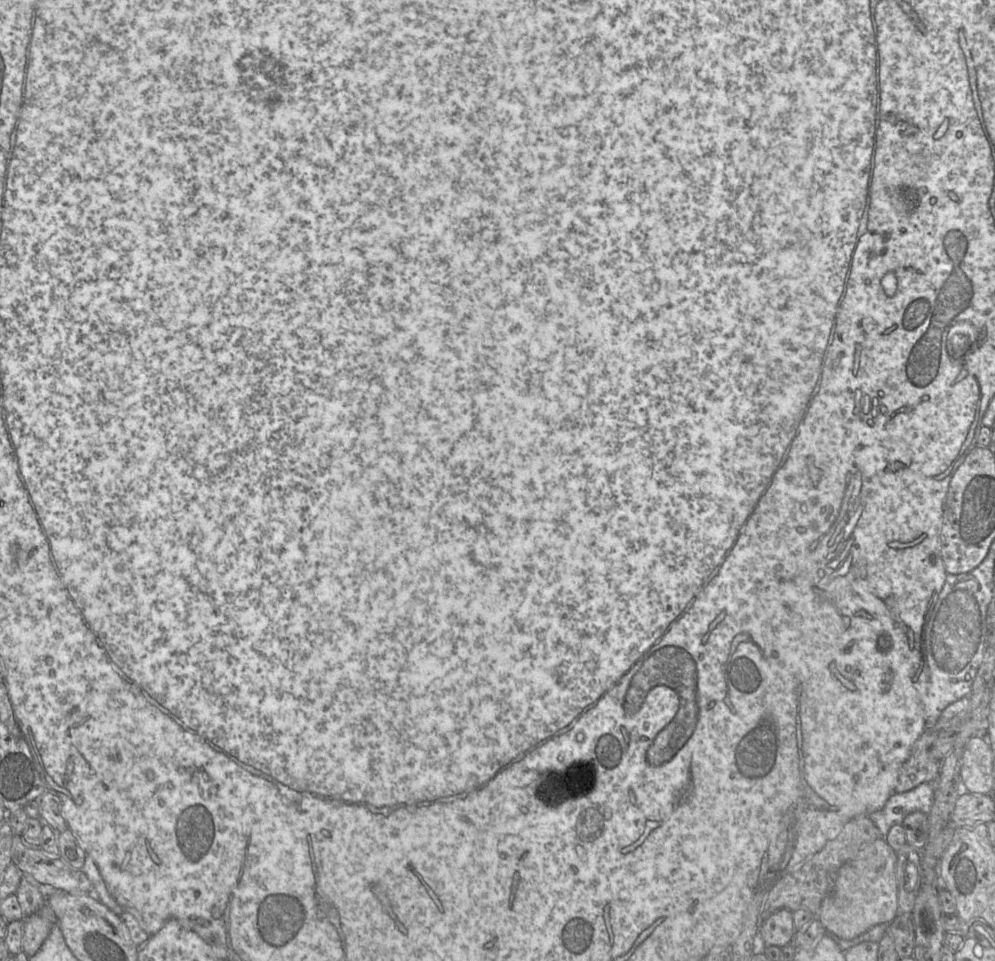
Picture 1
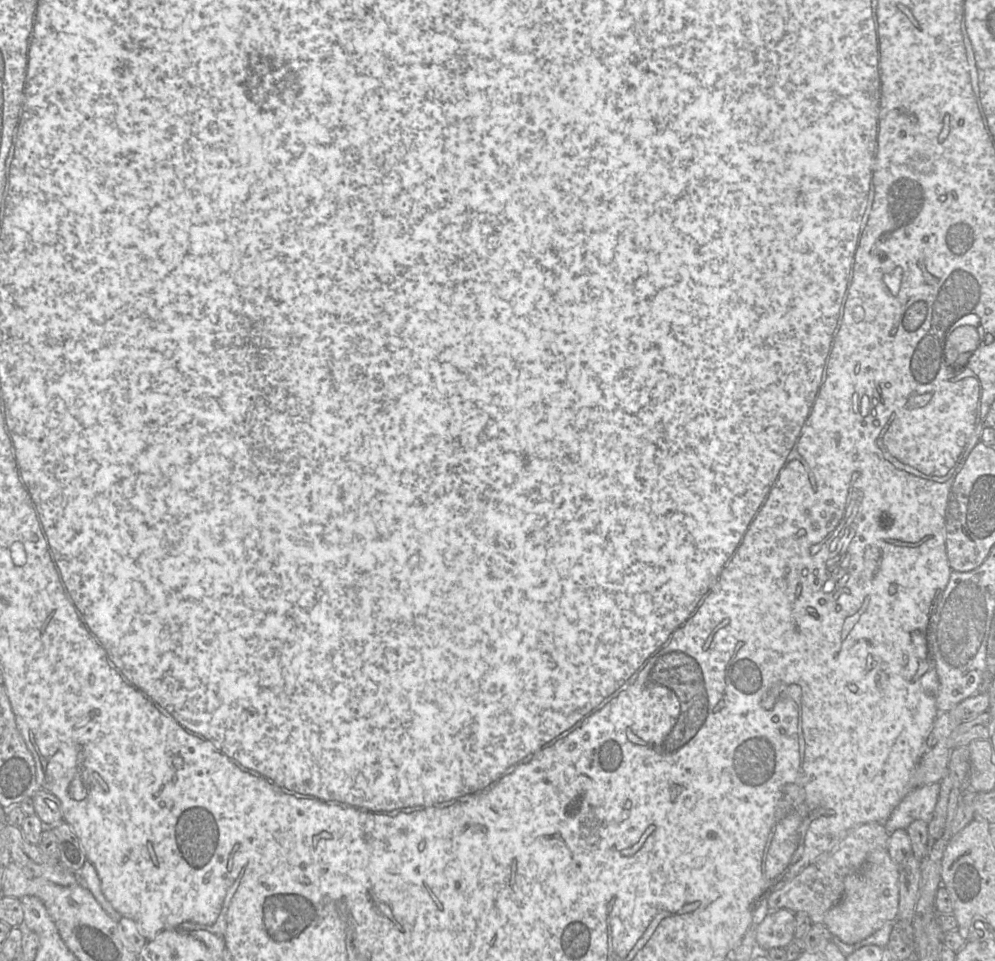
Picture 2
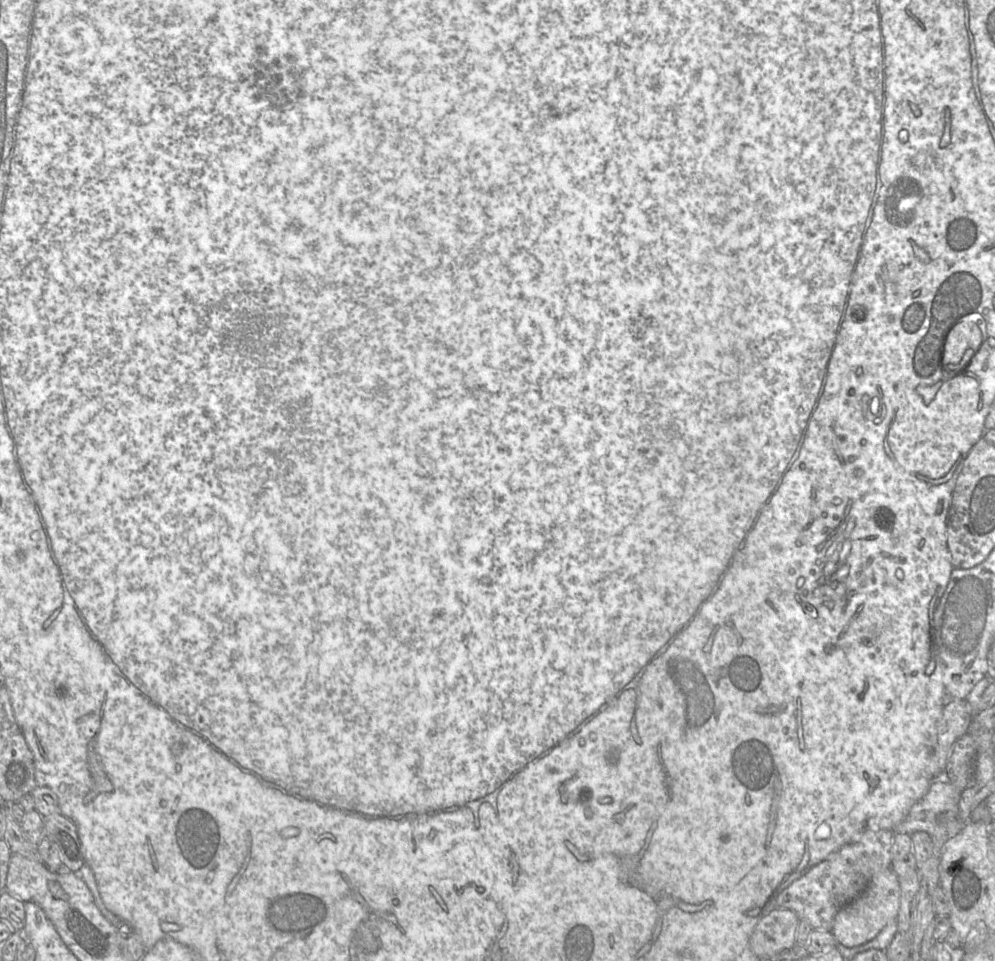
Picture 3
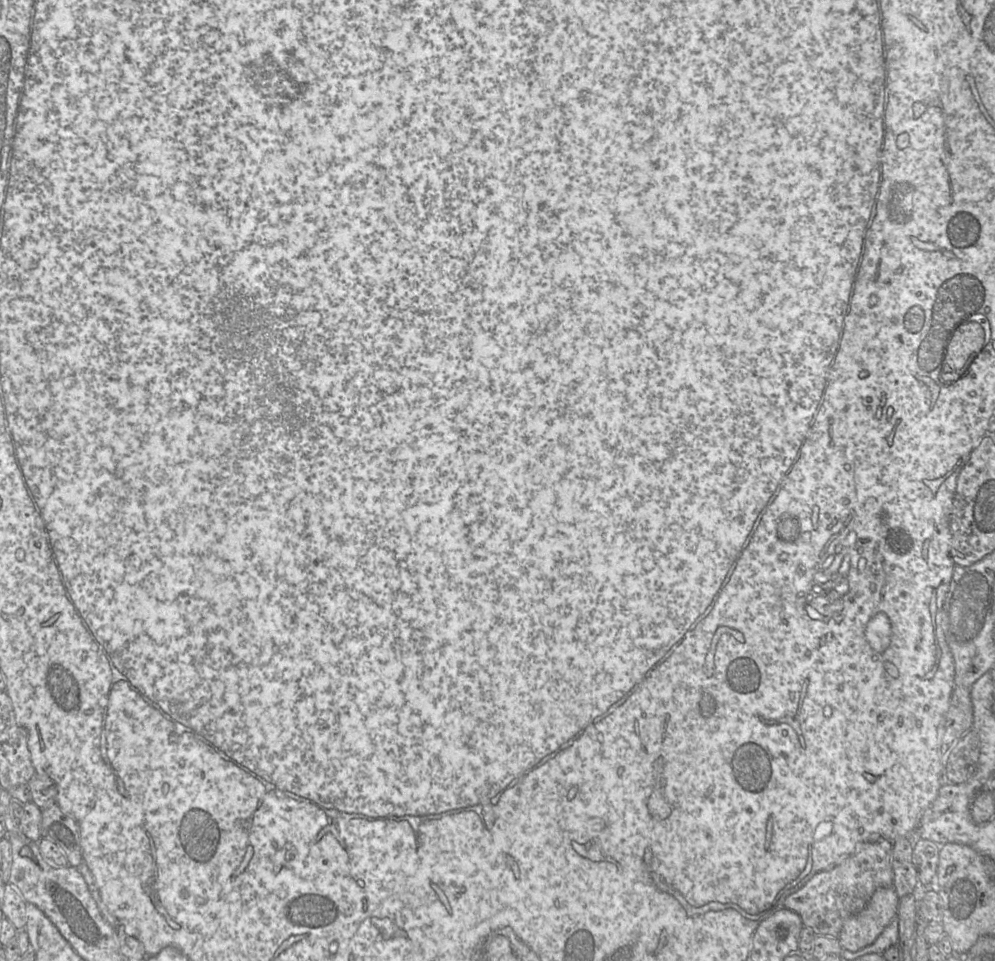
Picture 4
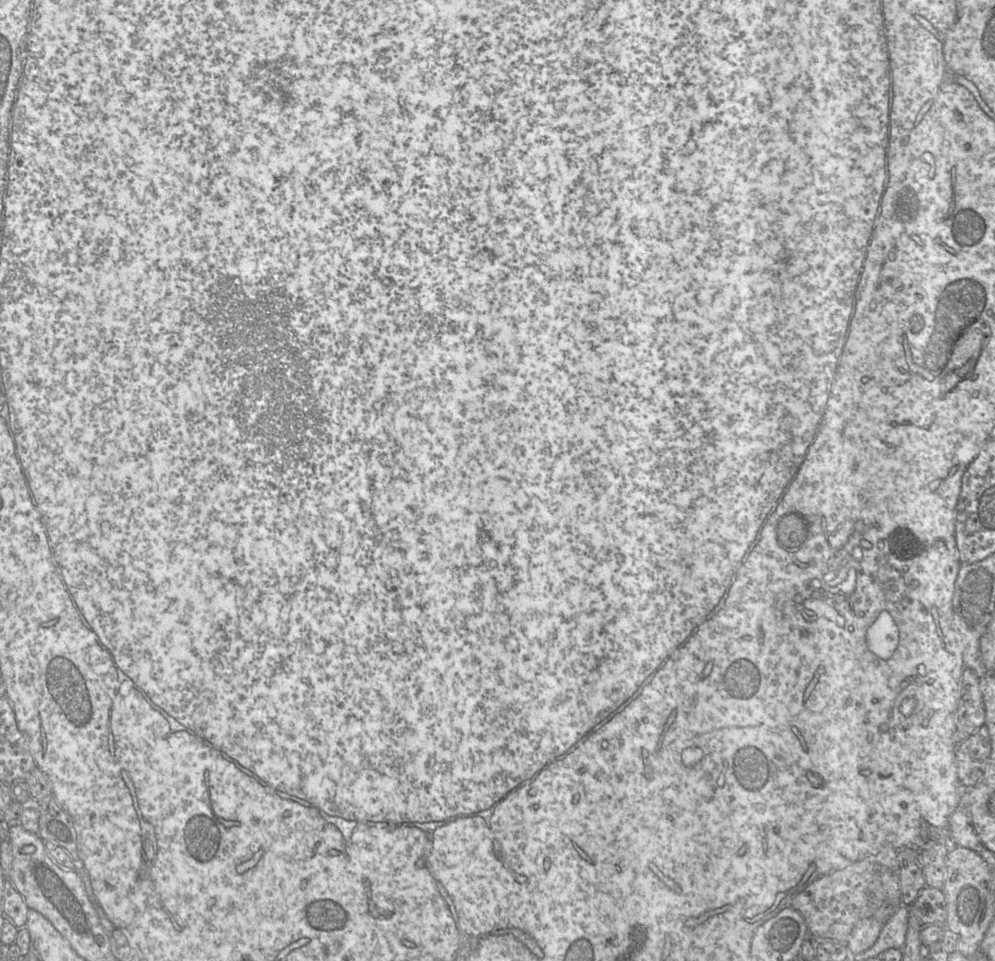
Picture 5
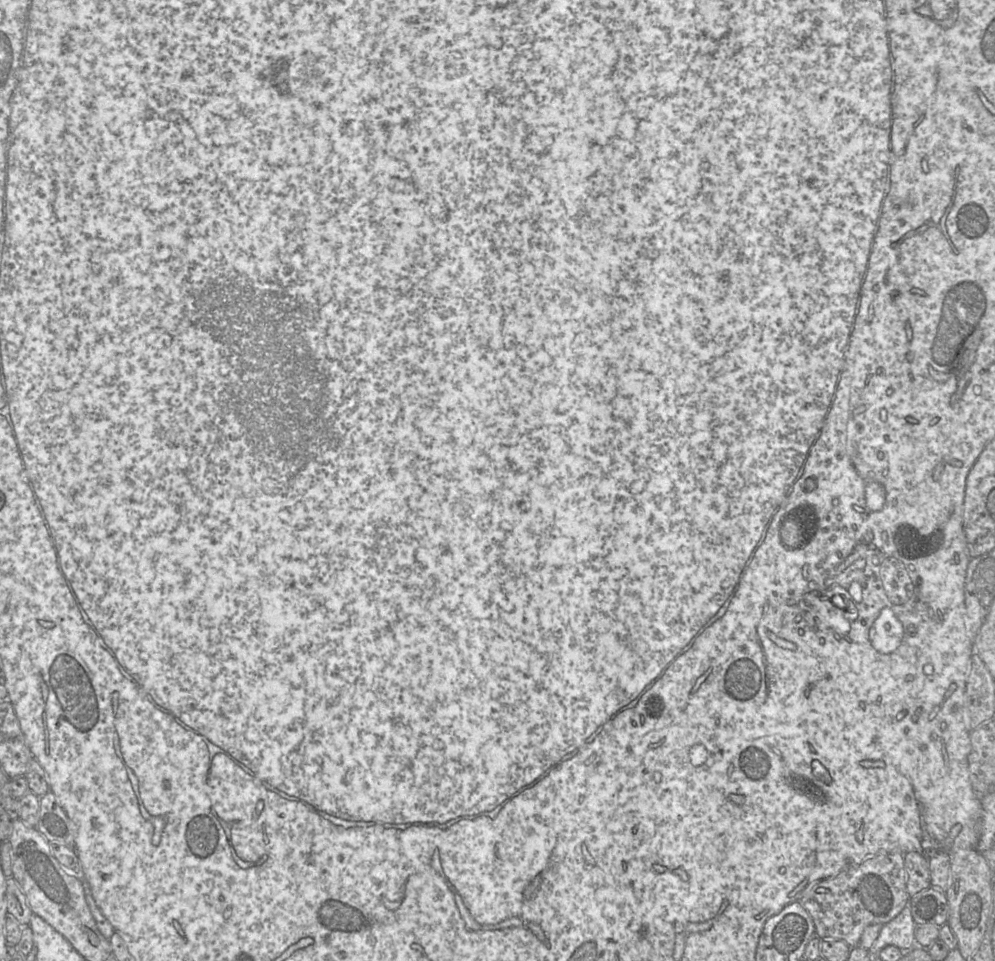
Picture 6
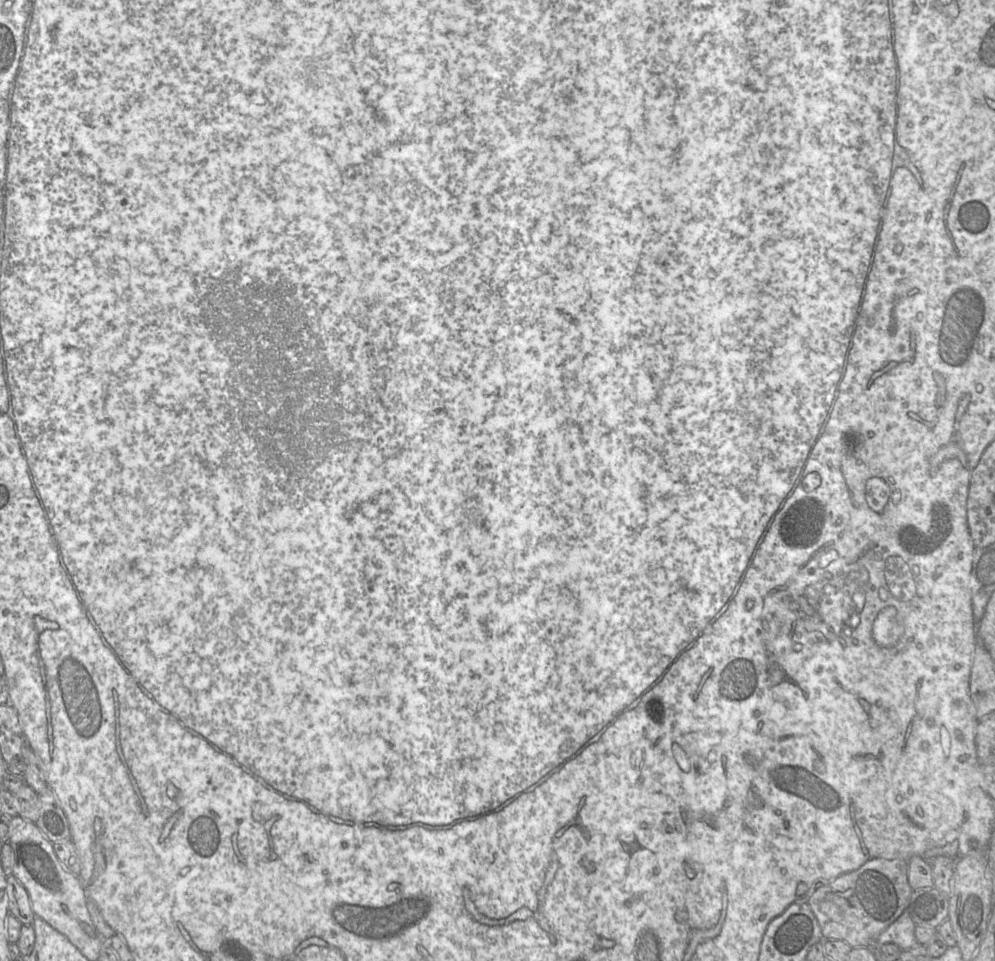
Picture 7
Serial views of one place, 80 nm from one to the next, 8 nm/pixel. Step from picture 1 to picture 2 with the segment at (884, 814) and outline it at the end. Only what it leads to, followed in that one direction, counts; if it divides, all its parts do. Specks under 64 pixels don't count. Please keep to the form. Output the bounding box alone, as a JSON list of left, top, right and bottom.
[884,783,939,834]

